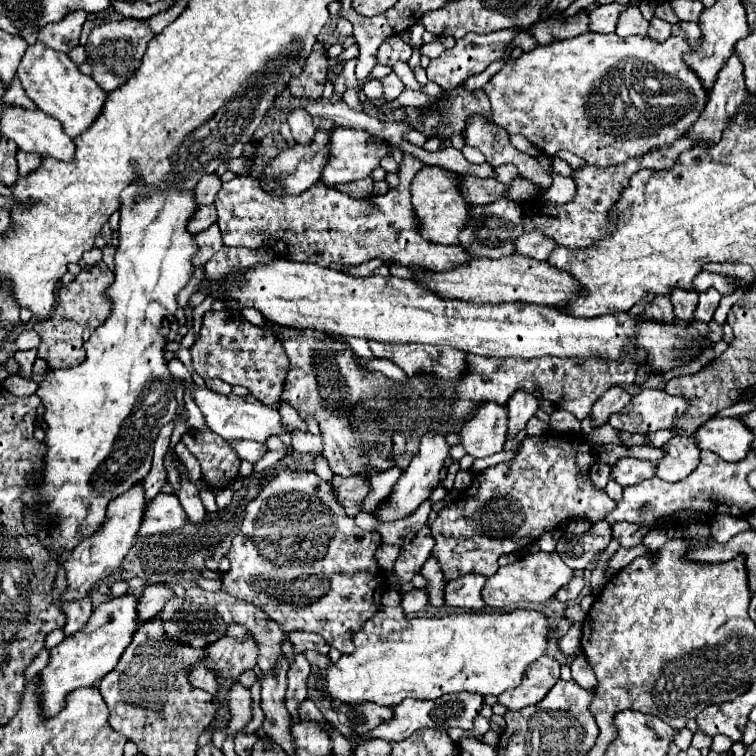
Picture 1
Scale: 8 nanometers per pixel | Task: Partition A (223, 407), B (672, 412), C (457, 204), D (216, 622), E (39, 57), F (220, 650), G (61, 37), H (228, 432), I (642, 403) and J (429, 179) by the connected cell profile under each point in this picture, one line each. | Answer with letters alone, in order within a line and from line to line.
A H
B I
C J
D
E
F
G

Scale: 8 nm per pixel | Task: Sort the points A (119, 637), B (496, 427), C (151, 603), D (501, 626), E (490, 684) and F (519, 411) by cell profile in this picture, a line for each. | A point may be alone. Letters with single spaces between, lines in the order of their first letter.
A
B
C
D E
F

